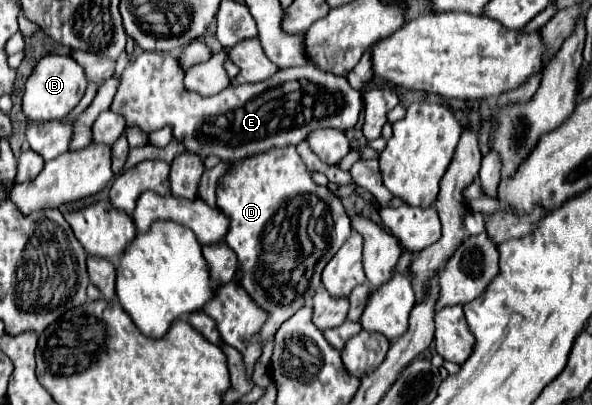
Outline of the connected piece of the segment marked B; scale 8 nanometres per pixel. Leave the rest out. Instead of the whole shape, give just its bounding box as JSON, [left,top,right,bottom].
[23,55,87,121]

